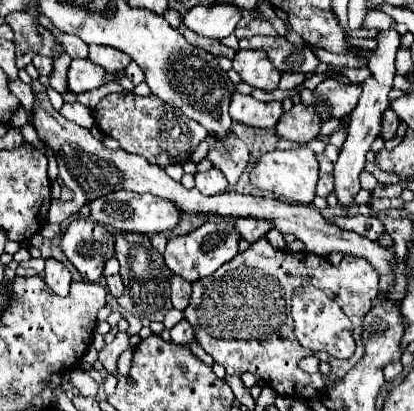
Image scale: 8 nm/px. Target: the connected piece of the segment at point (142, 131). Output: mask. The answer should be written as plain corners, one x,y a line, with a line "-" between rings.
110,93
100,99
100,103
92,109
98,129
120,143
120,147
128,153
136,153
146,157
152,165
168,167
168,165
184,165
194,149
208,137
208,131
188,119
180,109
172,109
172,105
160,101
156,95
138,97
138,95
120,95

